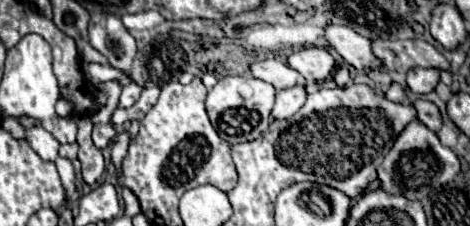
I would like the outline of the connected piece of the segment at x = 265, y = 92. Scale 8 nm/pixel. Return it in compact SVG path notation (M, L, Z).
M225 76L207 94L207 114L219 136L231 146L251 142L265 132L273 108L275 88L253 76Z

